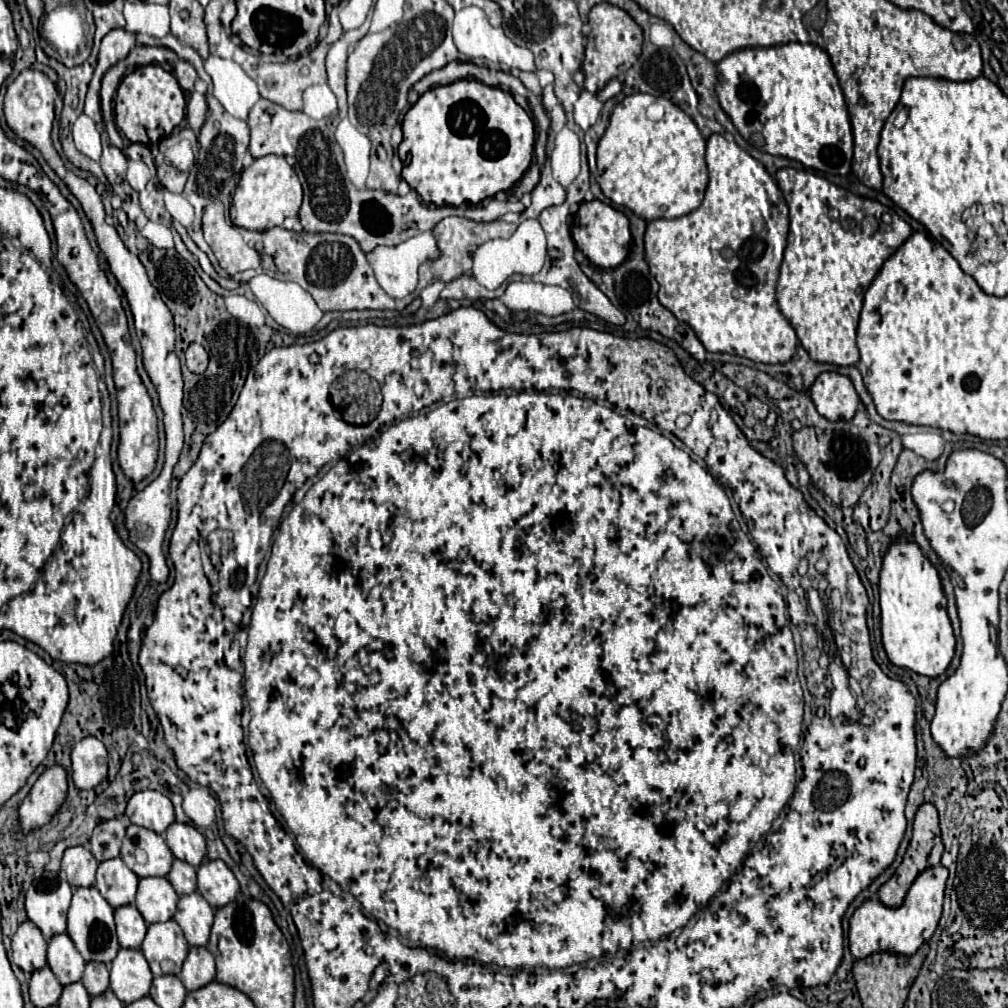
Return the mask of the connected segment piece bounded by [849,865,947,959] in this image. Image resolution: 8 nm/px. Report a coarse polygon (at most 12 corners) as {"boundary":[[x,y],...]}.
{"boundary":[[947,869],[923,871],[903,905],[865,901],[849,951],[913,955],[941,919]]}

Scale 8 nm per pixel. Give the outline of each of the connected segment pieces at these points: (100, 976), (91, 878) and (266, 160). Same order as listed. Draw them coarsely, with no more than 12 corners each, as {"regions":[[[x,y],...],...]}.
{"regions":[[[87,963],[81,983],[91,997],[109,989],[103,963]],[[85,847],[65,851],[61,869],[71,887],[95,883],[97,861]],[[285,157],[241,173],[231,221],[265,231],[297,217],[303,187]]]}

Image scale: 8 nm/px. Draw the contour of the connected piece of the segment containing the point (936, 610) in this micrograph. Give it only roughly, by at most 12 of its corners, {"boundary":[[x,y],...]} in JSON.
{"boundary":[[905,535],[883,557],[889,661],[929,679],[955,655],[935,567]]}

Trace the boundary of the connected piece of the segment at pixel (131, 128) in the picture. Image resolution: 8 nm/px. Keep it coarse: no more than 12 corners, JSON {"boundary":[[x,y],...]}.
{"boundary":[[159,65],[121,81],[115,123],[149,145],[185,119],[185,93]]}

